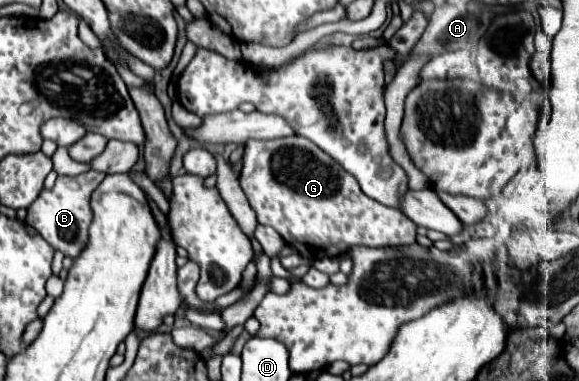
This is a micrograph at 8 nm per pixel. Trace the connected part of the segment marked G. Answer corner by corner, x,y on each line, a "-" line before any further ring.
250,139
244,145
244,167
240,171
240,187
248,197
260,225
270,225
278,235
294,247
302,257
320,259
344,255
356,245
364,247
398,247
416,241
416,225
394,207
380,205
366,197
354,177
350,177
330,155
316,145
298,145
294,139
260,141

